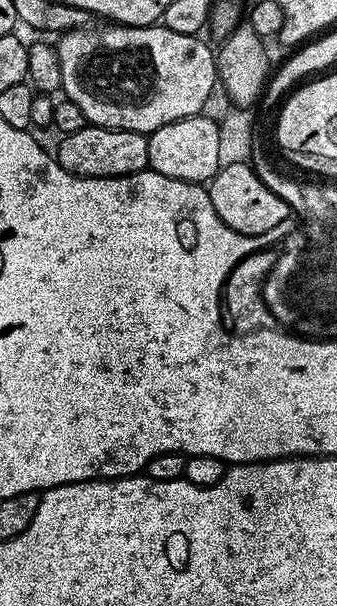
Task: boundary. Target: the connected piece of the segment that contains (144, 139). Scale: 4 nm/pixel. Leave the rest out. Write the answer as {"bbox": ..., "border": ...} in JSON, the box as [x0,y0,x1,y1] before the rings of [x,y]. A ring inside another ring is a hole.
{"bbox":[55,126,149,178],"border":[[[87,126],[61,136],[55,159],[65,172],[82,178],[120,178],[149,168],[149,138],[144,132]]]}

